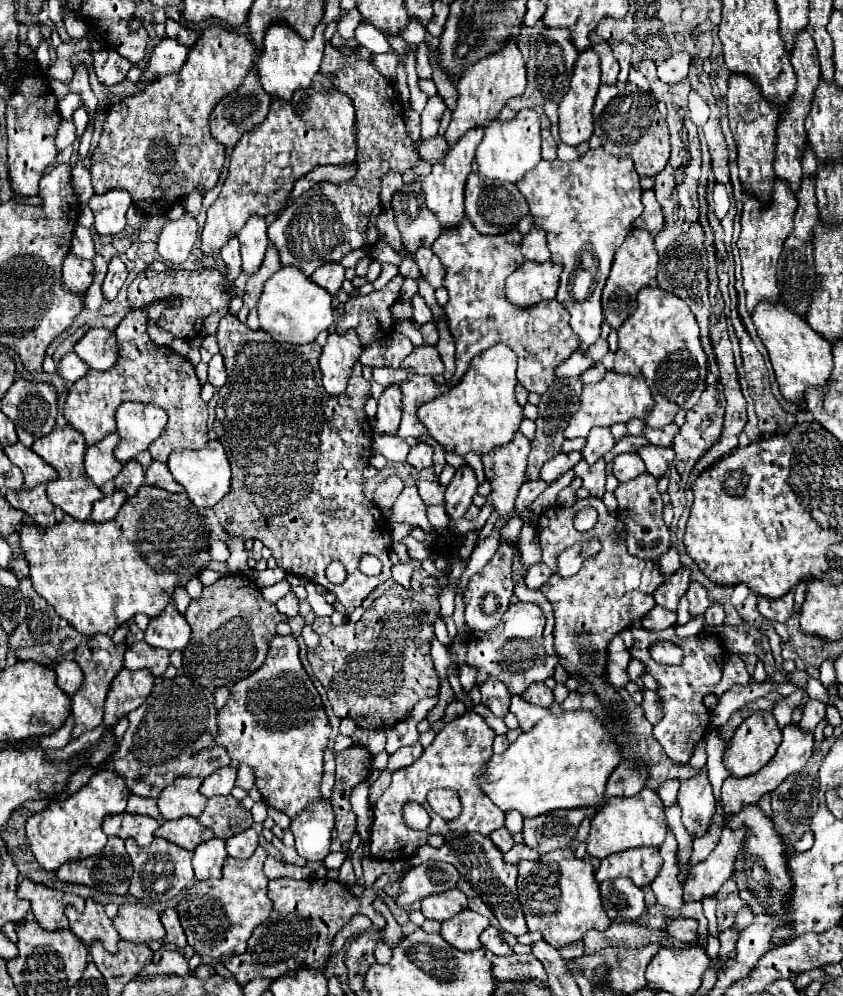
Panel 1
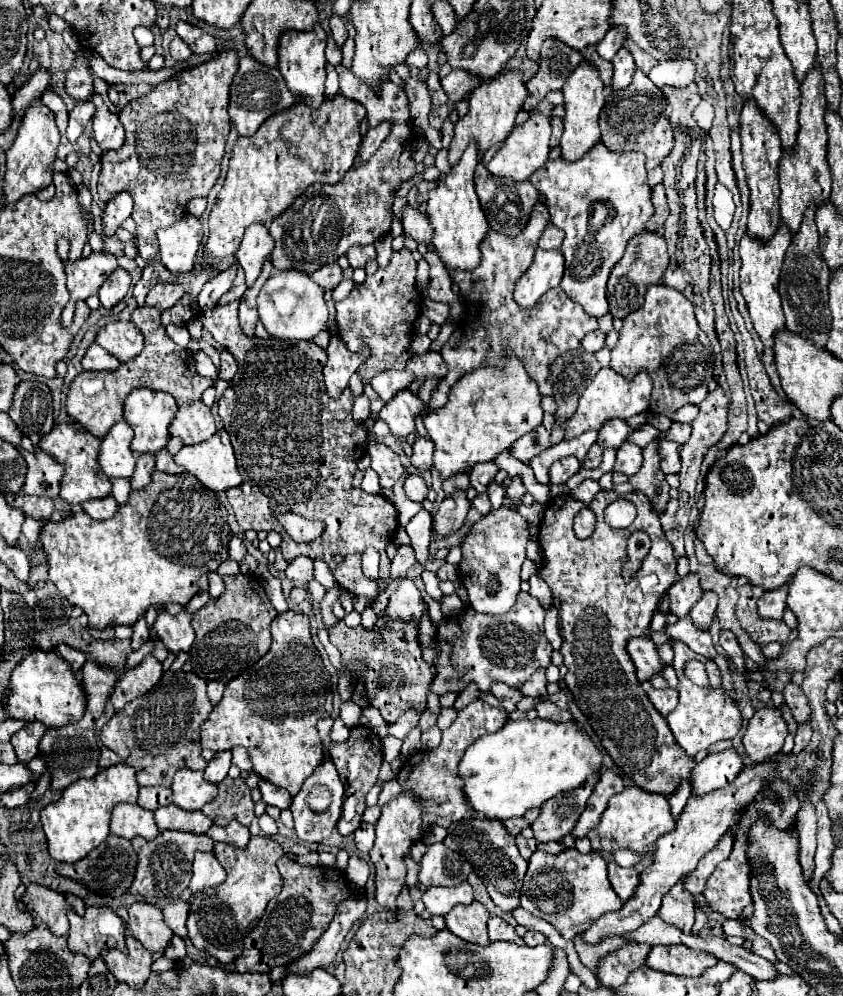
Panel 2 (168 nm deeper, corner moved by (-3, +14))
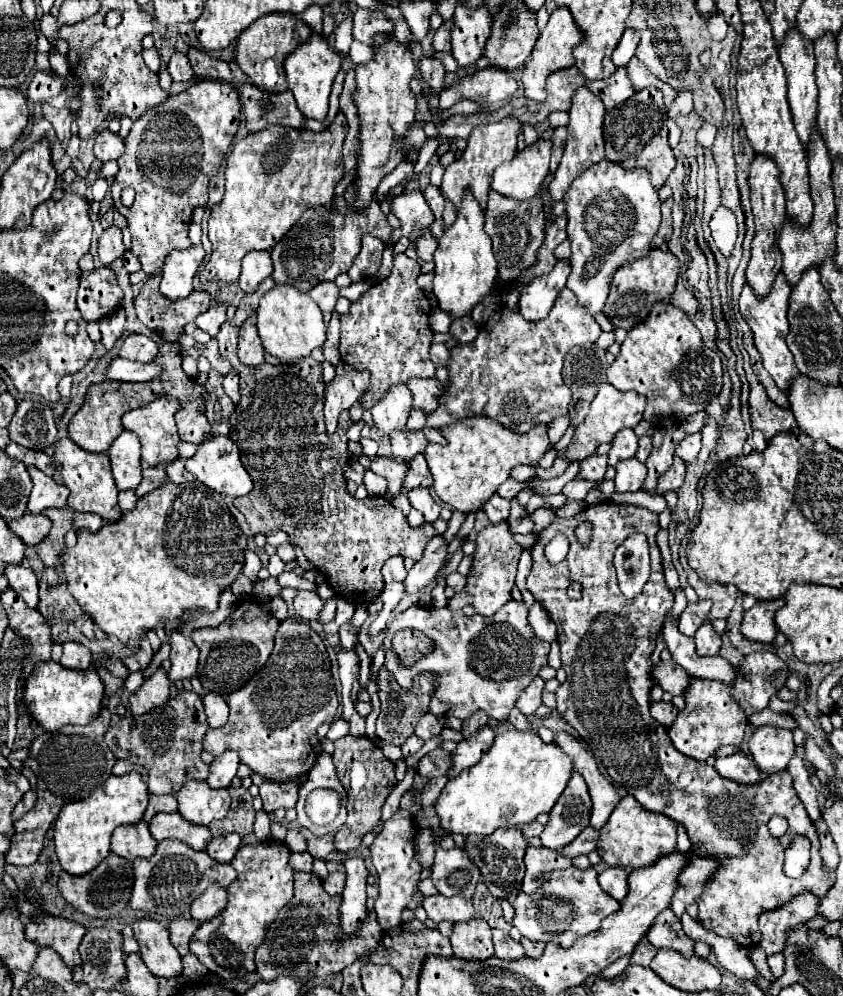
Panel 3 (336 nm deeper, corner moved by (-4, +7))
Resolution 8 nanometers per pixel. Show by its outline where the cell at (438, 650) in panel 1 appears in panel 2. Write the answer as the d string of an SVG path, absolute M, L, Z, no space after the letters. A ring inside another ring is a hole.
M386 736L386 738L382 738L382 744L384 744L384 760L390 763L390 760L394 760L400 754L402 740L398 740L394 736Z

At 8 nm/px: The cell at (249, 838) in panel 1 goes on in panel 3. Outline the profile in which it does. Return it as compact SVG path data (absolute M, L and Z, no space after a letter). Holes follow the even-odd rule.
M231 833L227 837L215 837L209 843L207 853L217 863L231 863L231 859L235 857L235 851L239 849L239 845L241 845L241 837L235 835L235 833Z

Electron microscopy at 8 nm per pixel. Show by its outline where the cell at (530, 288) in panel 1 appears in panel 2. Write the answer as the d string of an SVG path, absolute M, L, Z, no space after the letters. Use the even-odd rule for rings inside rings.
M536 250L530 268L514 284L514 300L534 306L544 292L556 288L564 274L564 256L558 250Z

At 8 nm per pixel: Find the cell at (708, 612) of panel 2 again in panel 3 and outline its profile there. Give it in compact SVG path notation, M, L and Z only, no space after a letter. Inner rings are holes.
M705 621L703 627L697 629L695 643L697 643L697 655L699 657L711 657L711 655L717 655L719 653L721 637L715 633L711 621Z

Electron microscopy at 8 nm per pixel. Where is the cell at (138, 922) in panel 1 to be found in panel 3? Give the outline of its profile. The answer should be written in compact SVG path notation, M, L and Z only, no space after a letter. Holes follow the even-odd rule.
M141 919L133 923L139 955L155 977L173 979L183 973L183 961L169 941L169 931L163 923Z

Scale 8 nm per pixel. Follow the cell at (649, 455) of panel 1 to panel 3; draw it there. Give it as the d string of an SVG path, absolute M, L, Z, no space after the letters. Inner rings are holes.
M675 457L673 467L671 467L669 471L665 471L665 473L659 477L655 495L665 495L665 493L669 493L669 491L679 489L681 483L683 483L683 479L685 479L685 463L683 463L683 459Z

